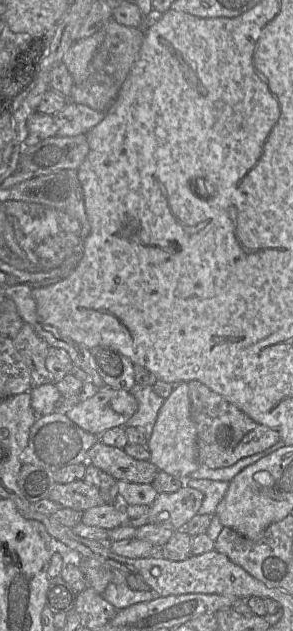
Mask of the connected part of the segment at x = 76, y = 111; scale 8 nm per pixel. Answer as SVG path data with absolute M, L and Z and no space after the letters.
M68 101L63 110L52 116L57 127L57 135L70 137L87 133L103 120L104 115L105 112Z

